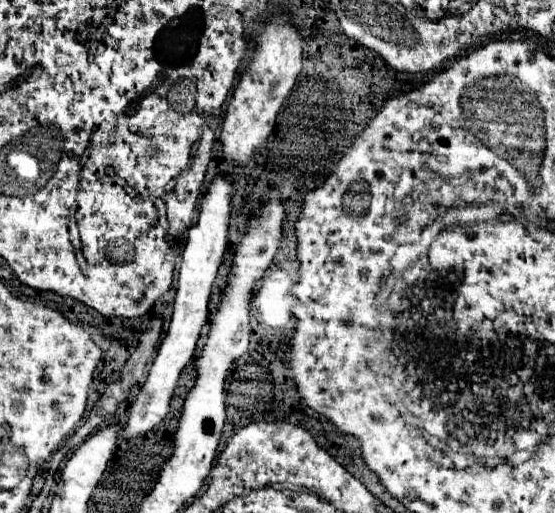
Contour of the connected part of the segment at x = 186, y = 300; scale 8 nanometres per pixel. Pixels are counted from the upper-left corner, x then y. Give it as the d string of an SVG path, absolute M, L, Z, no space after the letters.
M216 177L212 185L208 187L208 193L202 201L200 217L198 223L190 227L188 239L184 245L184 255L182 255L182 267L178 275L178 289L176 289L176 299L174 299L174 313L172 321L168 327L166 337L160 343L158 355L150 367L150 375L146 383L140 387L140 393L136 401L130 407L128 423L122 431L122 439L130 441L140 435L146 435L152 431L156 425L160 425L168 411L170 411L170 401L174 395L174 387L186 369L186 365L194 357L196 343L200 339L200 331L208 319L208 299L210 299L210 289L216 279L218 267L222 263L222 257L228 247L228 217L230 217L230 197L232 197L232 183L228 177Z

